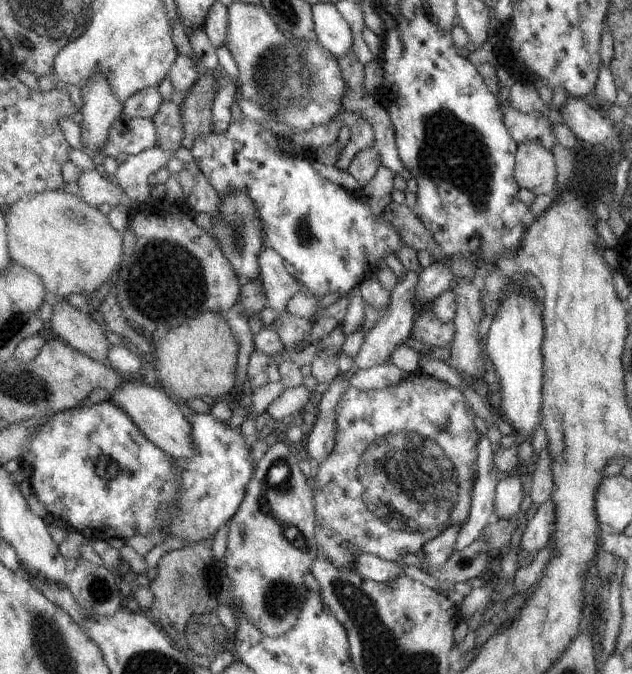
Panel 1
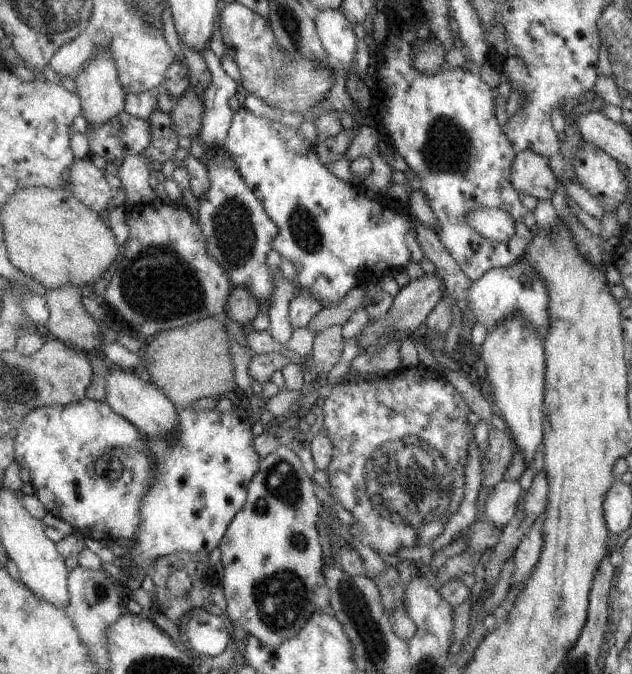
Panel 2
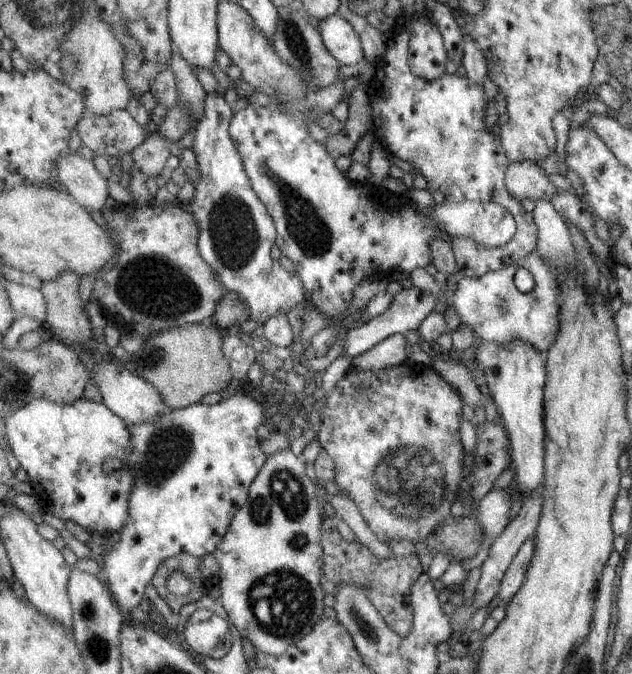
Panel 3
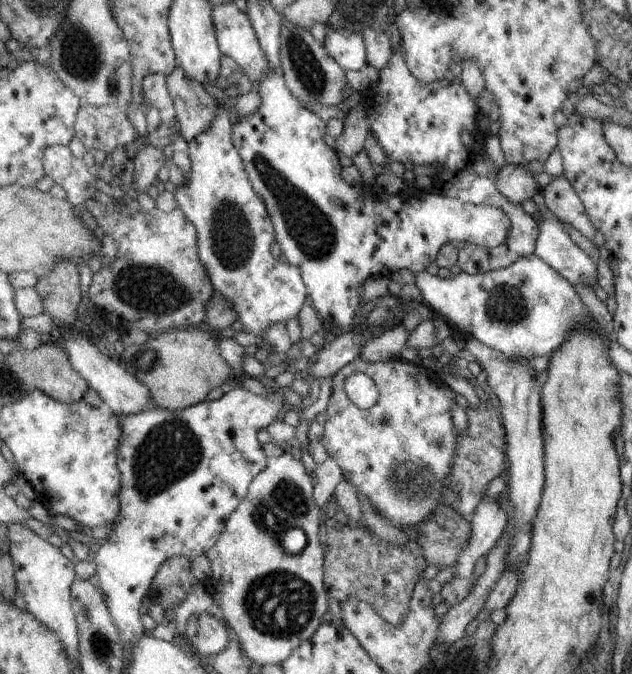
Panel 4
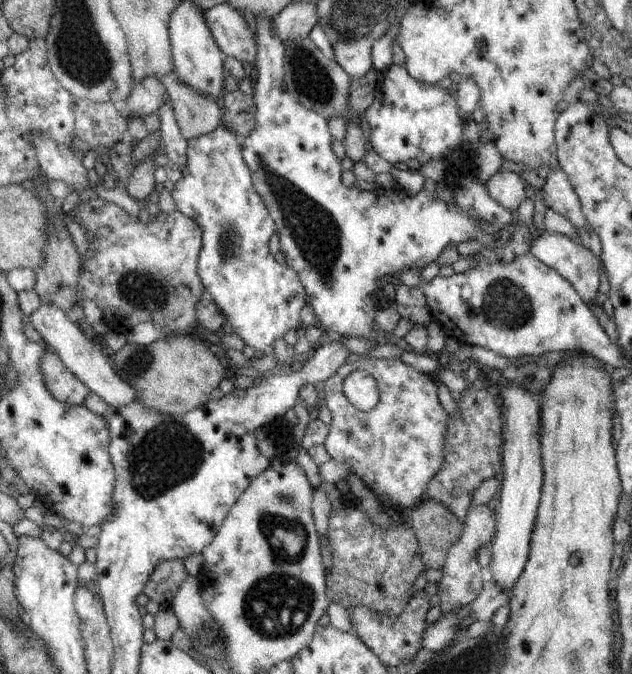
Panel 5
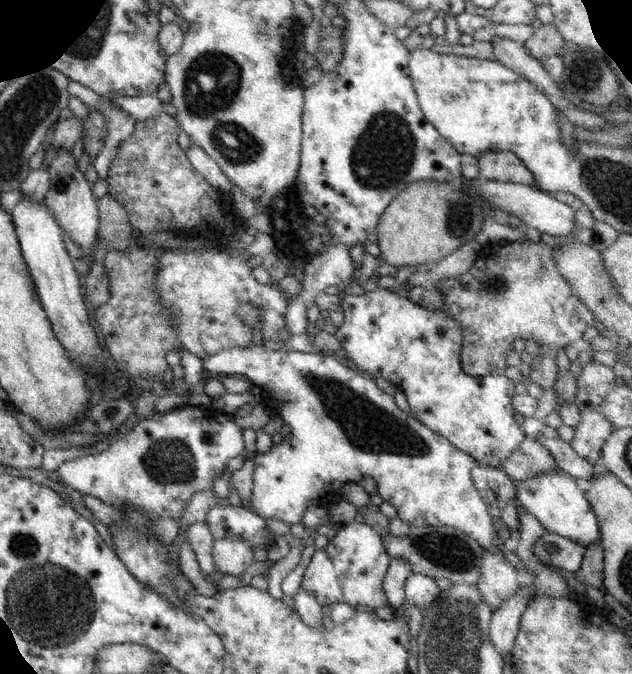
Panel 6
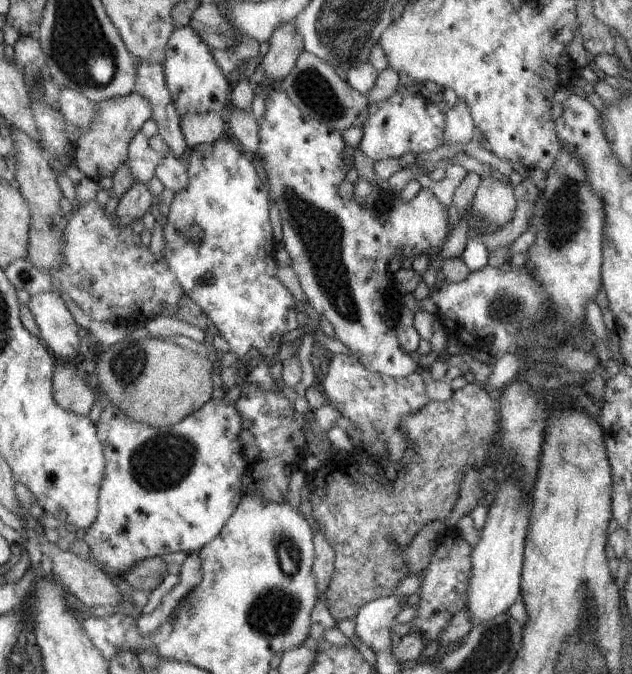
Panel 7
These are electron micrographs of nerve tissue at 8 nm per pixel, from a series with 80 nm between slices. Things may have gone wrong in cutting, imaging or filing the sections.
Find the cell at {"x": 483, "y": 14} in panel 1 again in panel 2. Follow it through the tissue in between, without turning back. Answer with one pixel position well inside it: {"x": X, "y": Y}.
{"x": 470, "y": 30}

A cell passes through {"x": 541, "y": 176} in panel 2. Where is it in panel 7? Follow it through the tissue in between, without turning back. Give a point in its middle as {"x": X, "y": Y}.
{"x": 494, "y": 202}

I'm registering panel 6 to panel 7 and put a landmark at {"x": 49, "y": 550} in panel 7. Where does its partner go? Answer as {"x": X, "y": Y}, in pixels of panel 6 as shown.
{"x": 435, "y": 17}

